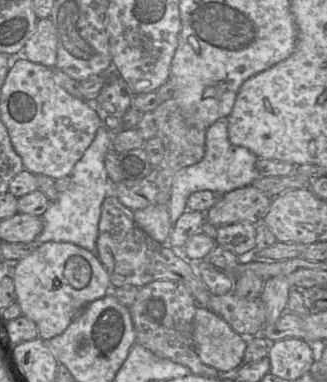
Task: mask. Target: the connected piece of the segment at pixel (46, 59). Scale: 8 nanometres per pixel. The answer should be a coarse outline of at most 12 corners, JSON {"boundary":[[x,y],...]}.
{"boundary":[[50,18],[37,21],[22,55],[56,68],[57,36]]}

